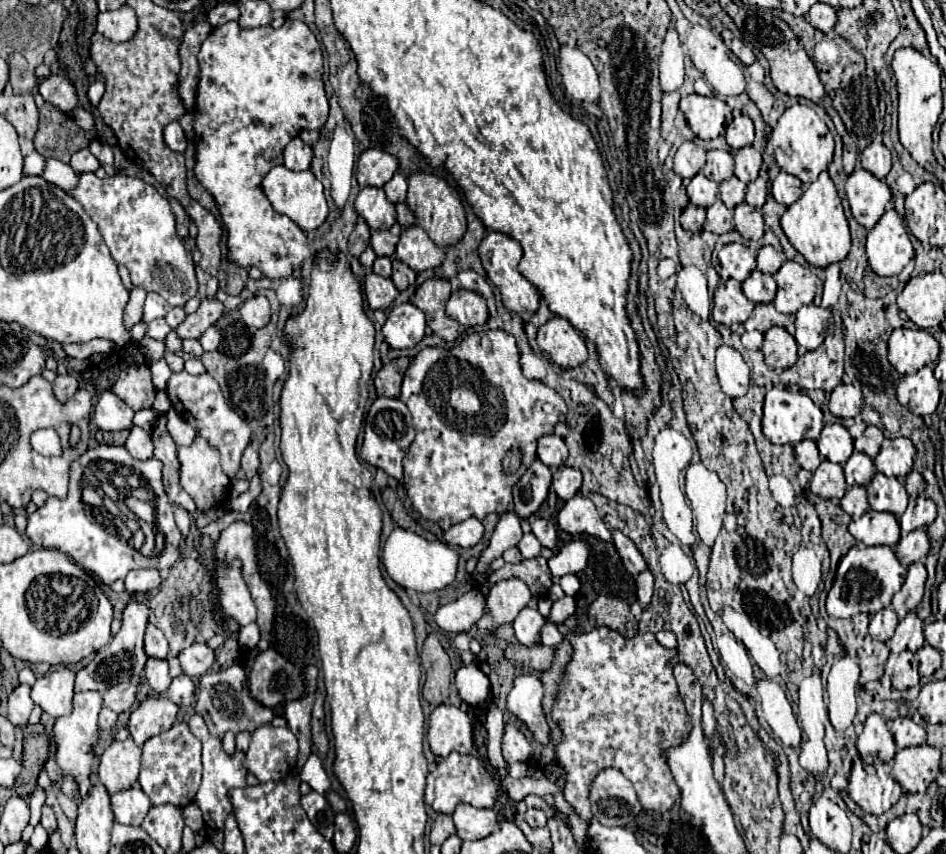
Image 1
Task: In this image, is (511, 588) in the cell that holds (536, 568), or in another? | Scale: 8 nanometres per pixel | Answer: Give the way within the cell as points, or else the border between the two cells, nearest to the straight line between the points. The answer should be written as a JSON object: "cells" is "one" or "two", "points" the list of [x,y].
{"cells":"two","points":[[491,586],[494,586],[498,581],[515,577],[526,583],[533,596]]}

